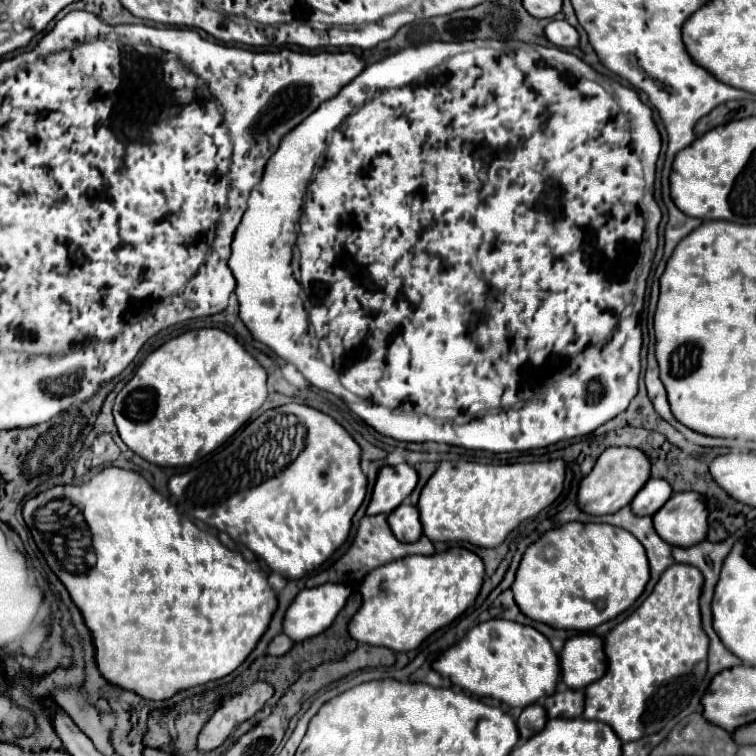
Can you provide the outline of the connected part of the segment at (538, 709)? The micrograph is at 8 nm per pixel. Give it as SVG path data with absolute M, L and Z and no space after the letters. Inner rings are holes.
M528 705L526 709L522 709L520 717L518 717L518 733L520 739L526 741L532 735L536 735L538 731L542 731L546 725L546 711L542 705Z

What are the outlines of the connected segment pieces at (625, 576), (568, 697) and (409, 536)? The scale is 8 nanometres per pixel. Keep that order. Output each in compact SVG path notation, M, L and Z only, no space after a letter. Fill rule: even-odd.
M568 523L562 527L558 543L554 543L554 533L548 531L538 543L532 543L516 571L512 591L526 617L556 629L590 631L626 611L642 595L650 567L644 547L632 533L598 523ZM544 553L552 559L544 559Z
M566 689L564 693L554 693L544 699L544 707L548 711L548 717L580 717L584 711L584 691Z
M398 507L396 511L392 511L392 515L388 515L388 523L394 535L404 543L416 543L422 537L422 523L416 507Z

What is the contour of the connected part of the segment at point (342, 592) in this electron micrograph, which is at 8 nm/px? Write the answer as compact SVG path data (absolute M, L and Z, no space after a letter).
M324 583L300 591L286 611L284 633L294 641L304 641L326 631L346 605L348 595L350 587L342 583Z

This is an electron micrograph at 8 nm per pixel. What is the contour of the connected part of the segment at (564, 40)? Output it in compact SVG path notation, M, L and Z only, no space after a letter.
M550 21L544 31L546 31L546 37L558 47L576 47L580 41L578 31L566 21Z

